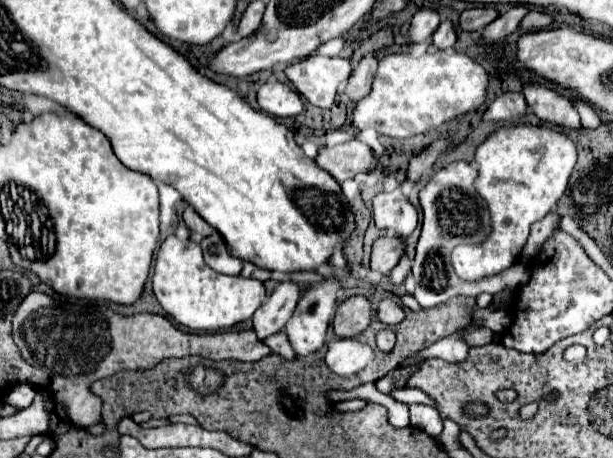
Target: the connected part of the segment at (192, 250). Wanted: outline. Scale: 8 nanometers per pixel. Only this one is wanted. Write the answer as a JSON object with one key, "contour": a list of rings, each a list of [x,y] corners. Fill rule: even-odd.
{"contour":[[[169,235],[157,253],[153,293],[167,315],[195,333],[219,333],[231,329],[251,319],[265,301],[265,287],[261,281],[229,277],[213,271],[203,261],[201,247],[195,241],[179,241],[175,235]]]}

